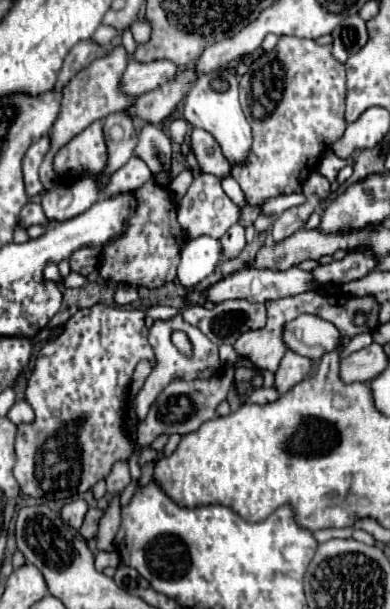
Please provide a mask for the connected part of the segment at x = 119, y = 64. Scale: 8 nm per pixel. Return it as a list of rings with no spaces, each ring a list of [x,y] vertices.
[[[117,45],[117,47],[111,47],[103,57],[95,59],[89,67],[85,67],[83,71],[79,71],[65,87],[63,87],[63,99],[61,99],[61,111],[59,111],[59,117],[57,121],[53,123],[53,129],[51,129],[51,147],[41,163],[41,181],[57,181],[59,183],[59,177],[55,175],[53,171],[53,157],[55,153],[67,145],[77,133],[81,133],[85,127],[89,127],[93,121],[97,119],[103,119],[111,113],[117,113],[117,111],[123,111],[127,109],[135,99],[121,93],[121,73],[127,65],[127,51],[123,45]]]

